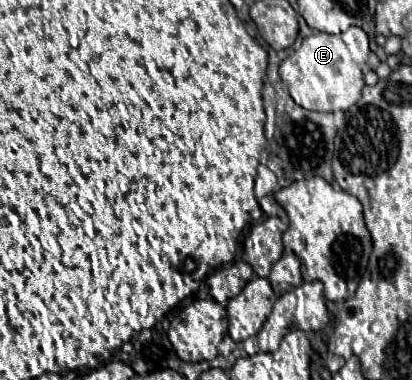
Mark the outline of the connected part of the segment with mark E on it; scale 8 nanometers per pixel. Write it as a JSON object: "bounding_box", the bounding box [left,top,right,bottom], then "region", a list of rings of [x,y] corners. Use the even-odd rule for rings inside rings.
{"bounding_box":[280,32,370,112],"region":[[[314,32],[314,34],[304,38],[302,46],[290,54],[286,60],[280,62],[280,78],[282,84],[288,88],[290,96],[294,98],[294,102],[306,110],[314,110],[314,112],[336,112],[336,110],[348,110],[352,104],[356,104],[362,96],[362,88],[364,88],[364,78],[360,64],[364,64],[360,60],[362,52],[370,52],[369,37],[368,42],[364,42],[362,34],[358,34],[356,38],[352,38],[352,52],[348,52],[344,40],[340,34],[326,34],[325,32]]]}

